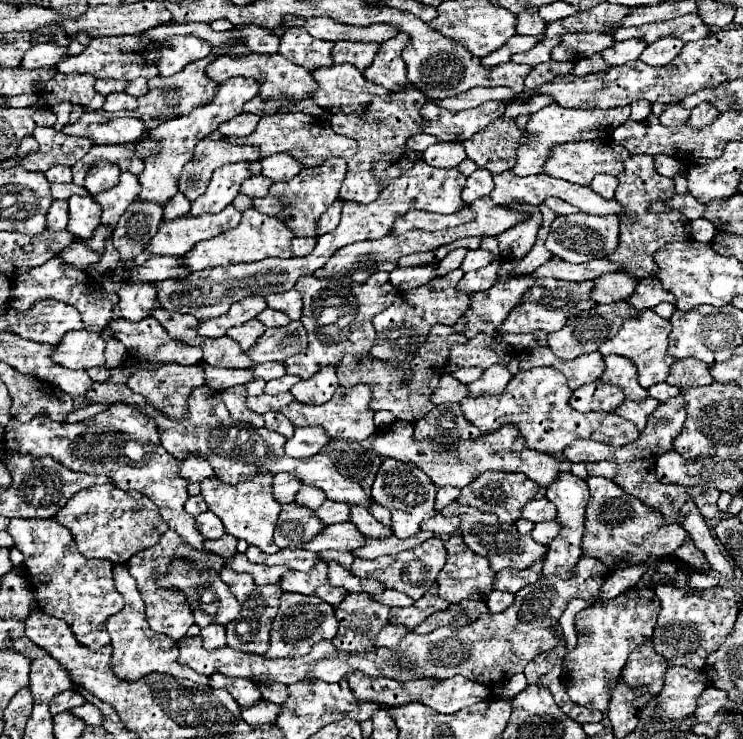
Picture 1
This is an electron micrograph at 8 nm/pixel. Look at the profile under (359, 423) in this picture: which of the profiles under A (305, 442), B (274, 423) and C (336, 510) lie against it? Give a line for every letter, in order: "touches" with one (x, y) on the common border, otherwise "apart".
A: touches (319, 426)
B: touches (288, 418)
C: apart

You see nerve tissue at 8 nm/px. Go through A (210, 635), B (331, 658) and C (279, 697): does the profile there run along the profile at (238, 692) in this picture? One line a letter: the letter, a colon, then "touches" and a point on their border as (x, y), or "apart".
A: apart
B: touches (234, 677)
C: touches (259, 691)

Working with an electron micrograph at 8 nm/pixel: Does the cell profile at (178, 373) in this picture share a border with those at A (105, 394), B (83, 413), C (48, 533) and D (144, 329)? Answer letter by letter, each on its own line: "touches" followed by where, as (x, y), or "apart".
A: touches (136, 392)
B: apart
C: apart
D: touches (178, 363)

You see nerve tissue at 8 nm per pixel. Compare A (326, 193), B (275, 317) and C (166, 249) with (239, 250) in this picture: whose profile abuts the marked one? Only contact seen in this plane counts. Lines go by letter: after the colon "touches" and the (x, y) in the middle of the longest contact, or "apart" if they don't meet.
A: touches (275, 218)
B: apart
C: touches (214, 236)

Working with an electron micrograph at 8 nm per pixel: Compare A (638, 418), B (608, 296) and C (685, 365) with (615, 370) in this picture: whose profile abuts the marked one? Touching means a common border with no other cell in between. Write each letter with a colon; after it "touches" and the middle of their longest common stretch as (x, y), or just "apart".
A: touches (636, 400)
B: apart
C: apart

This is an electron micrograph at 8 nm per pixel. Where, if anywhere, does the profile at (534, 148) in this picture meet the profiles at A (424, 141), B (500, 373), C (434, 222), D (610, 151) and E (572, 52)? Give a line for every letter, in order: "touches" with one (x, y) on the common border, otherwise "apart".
A: apart
B: apart
C: apart
D: touches (570, 142)
E: apart

